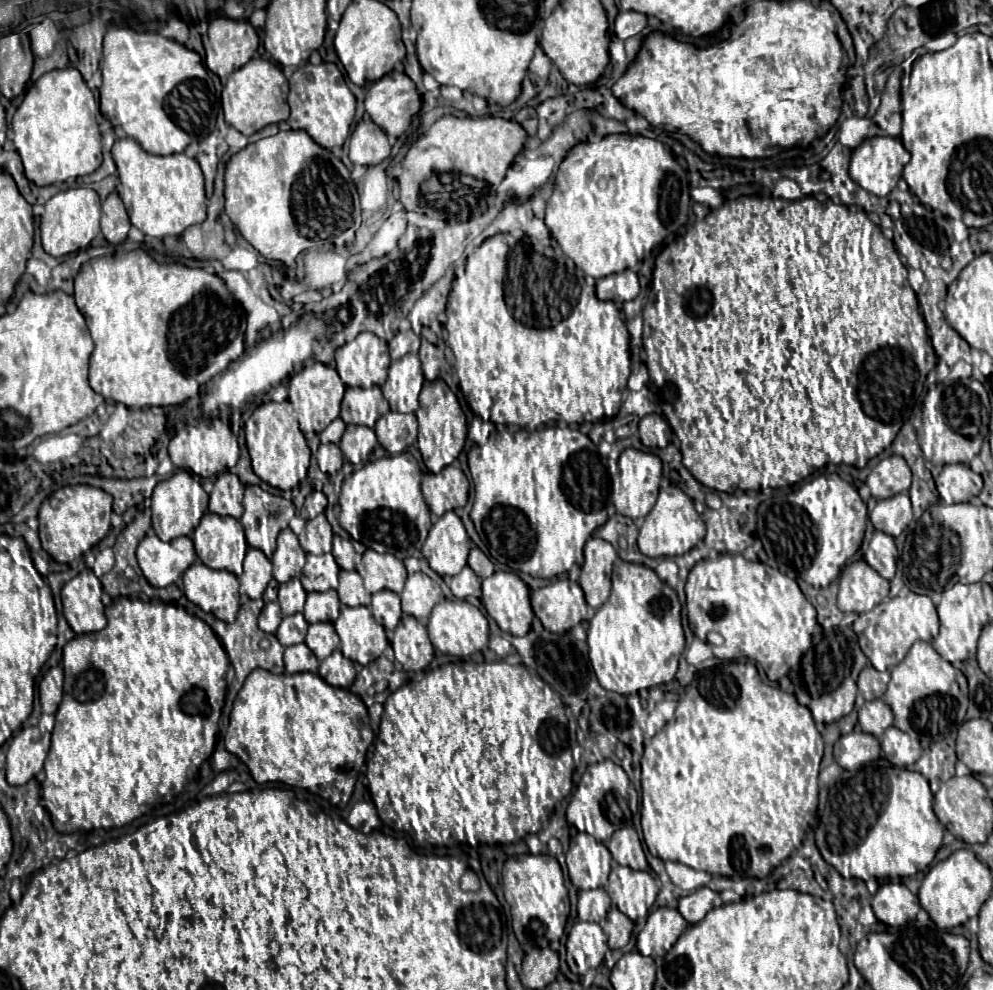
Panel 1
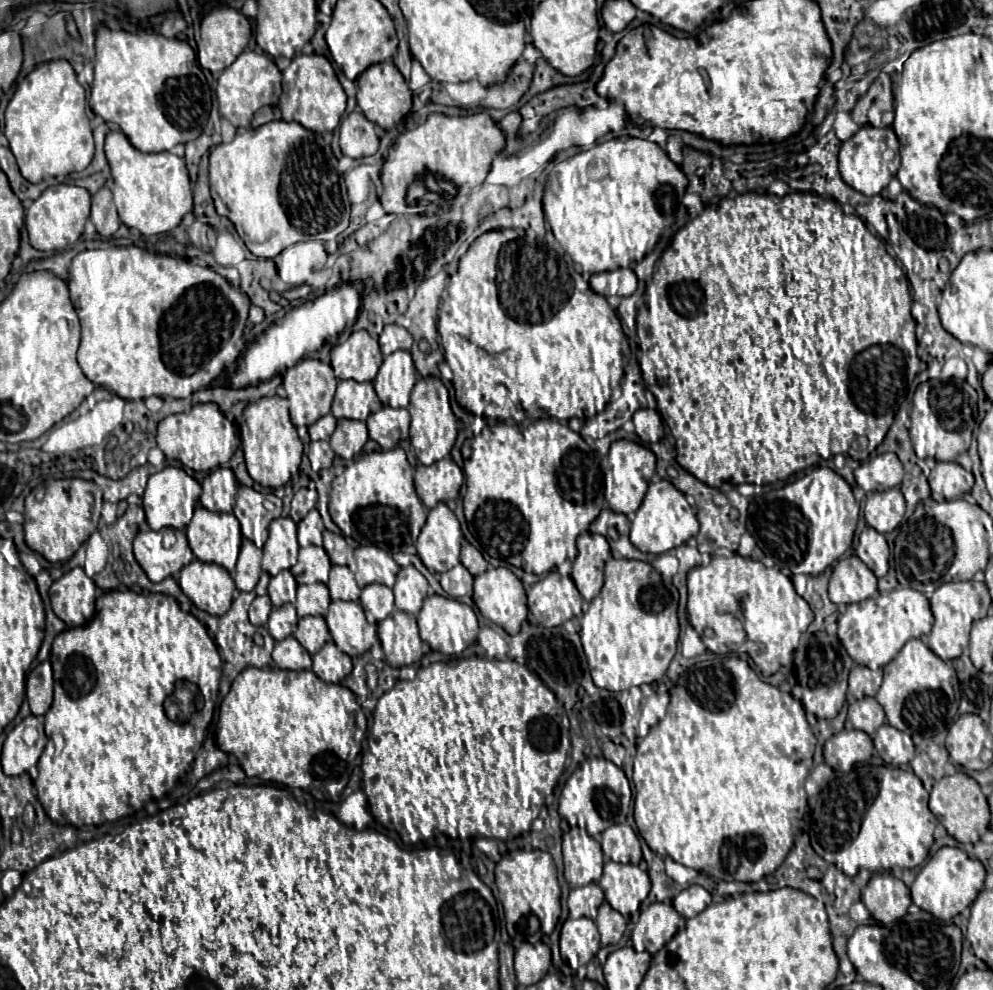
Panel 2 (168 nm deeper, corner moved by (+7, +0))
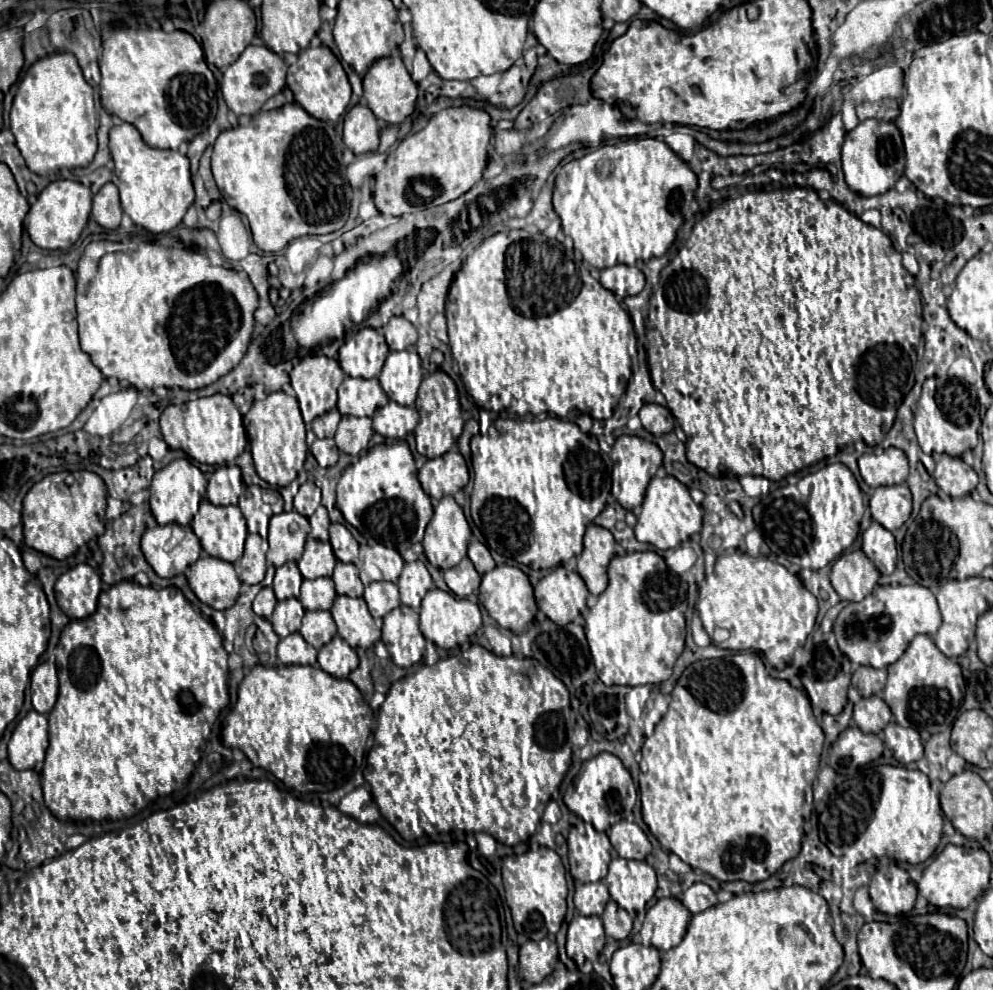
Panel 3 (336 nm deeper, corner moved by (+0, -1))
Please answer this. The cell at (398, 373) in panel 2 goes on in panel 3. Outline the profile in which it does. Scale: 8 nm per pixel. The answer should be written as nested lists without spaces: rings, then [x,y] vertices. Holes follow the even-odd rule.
[[[415,349],[391,351],[379,375],[383,391],[389,395],[389,399],[397,401],[399,405],[415,403],[421,379],[423,379],[423,367]]]

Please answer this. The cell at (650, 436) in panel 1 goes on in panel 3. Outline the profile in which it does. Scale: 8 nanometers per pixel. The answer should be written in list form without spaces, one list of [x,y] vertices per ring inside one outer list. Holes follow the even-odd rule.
[[[657,403],[643,405],[639,411],[639,417],[641,417],[643,427],[657,437],[673,431],[673,427],[675,427],[675,417],[671,415],[671,411],[663,405],[657,405]]]

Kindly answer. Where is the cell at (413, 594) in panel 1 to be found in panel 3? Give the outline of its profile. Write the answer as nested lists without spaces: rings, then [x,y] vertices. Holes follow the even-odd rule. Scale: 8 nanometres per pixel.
[[[413,561],[405,563],[397,587],[401,593],[401,603],[419,611],[423,595],[433,587],[433,579],[421,561]]]

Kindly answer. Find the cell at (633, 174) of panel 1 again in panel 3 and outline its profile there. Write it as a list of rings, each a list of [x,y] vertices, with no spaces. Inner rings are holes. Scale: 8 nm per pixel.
[[[645,137],[629,139],[615,147],[599,147],[597,151],[569,161],[561,167],[555,179],[553,207],[561,217],[563,233],[575,243],[583,259],[597,269],[613,267],[617,263],[635,265],[637,259],[649,261],[661,257],[673,243],[679,225],[685,219],[689,203],[695,199],[697,179],[685,161],[681,161],[663,141]]]

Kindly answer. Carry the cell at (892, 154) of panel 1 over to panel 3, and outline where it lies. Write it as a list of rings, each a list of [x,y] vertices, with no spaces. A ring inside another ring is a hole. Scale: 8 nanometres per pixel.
[[[877,119],[861,121],[855,129],[851,129],[845,135],[841,161],[845,181],[851,191],[863,197],[873,197],[889,191],[905,169],[905,151],[897,125],[893,121],[877,121]]]

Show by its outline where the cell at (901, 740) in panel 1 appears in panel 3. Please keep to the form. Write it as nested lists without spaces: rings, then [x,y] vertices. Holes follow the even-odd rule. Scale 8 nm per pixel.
[[[891,721],[883,729],[883,743],[887,749],[893,751],[893,757],[903,765],[915,763],[923,757],[923,743],[919,731],[905,729],[895,721]]]

